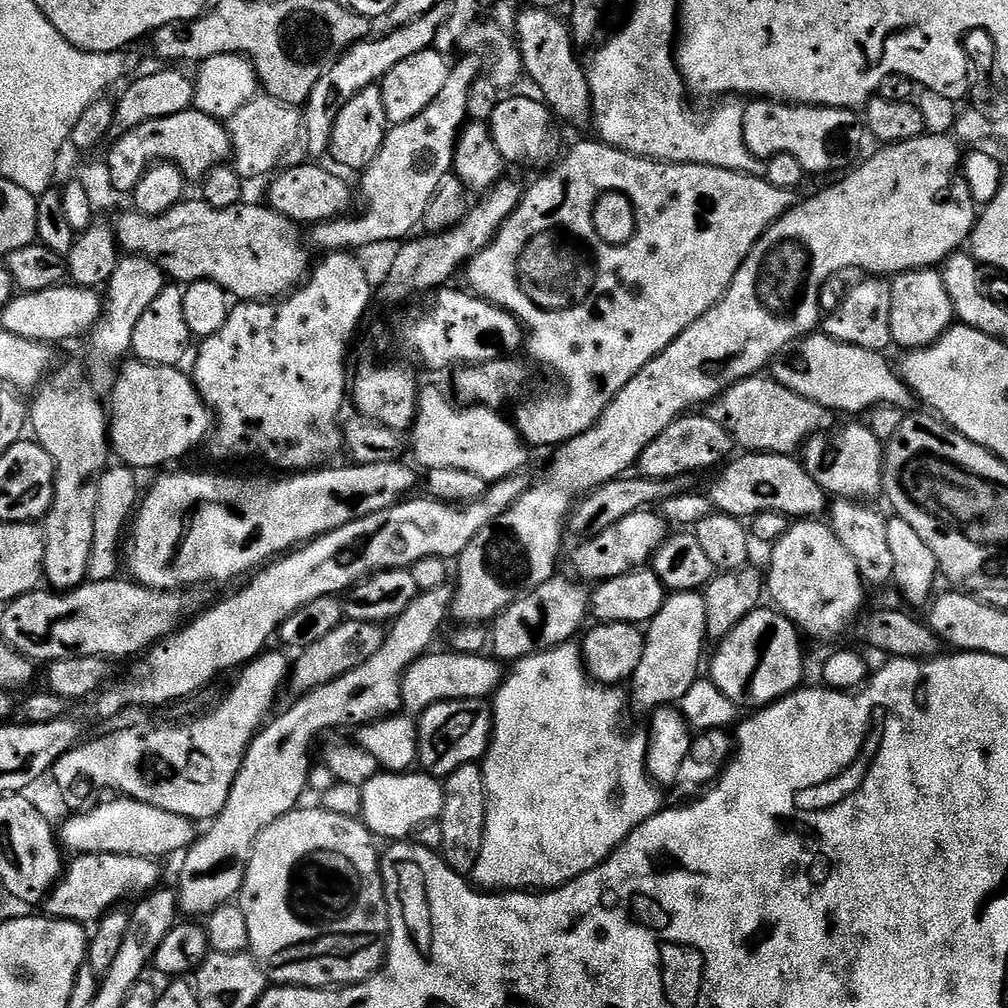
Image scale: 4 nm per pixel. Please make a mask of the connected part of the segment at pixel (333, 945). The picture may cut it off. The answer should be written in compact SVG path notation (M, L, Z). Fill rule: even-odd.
M323 806L316 808L297 807L296 811L278 818L258 838L246 870L244 885L238 897L242 914L246 914L246 927L250 929L250 954L260 964L260 969L268 975L269 981L276 986L293 988L331 988L333 990L367 980L384 965L388 954L388 933L392 931L388 917L388 895L384 893L384 876L380 873L381 853L376 853L377 841L367 826L359 819L330 814Z

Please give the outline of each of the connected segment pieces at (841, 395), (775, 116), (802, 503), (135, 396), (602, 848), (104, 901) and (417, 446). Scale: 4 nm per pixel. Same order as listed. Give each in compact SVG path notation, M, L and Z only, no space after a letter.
M813 334L805 336L795 346L789 346L772 361L771 375L780 384L818 402L823 408L840 412L864 412L887 406L908 410L914 395L904 384L895 367L888 365L889 357L882 352L866 350L862 346L850 346L838 342L833 336Z
M763 98L744 104L742 134L750 154L765 162L776 155L790 155L808 174L847 169L860 144L860 132L862 136L861 117L846 108L797 106Z
M758 452L738 456L719 469L720 477L710 491L710 499L719 511L741 518L751 518L757 512L780 512L789 518L820 518L823 512L825 515L829 497L795 455Z
M135 358L129 359L117 371L110 393L108 438L111 451L121 465L133 470L160 468L163 464L182 459L203 440L205 443L209 439L214 428L214 417L191 375L180 371L184 370L144 364Z
M569 642L567 644L559 644L557 648L550 648L543 652L538 652L534 656L525 656L522 660L517 660L511 665L510 671L505 675L504 679L500 681L500 688L494 693L494 699L491 701L492 705L492 743L488 745L488 752L484 755L482 767L484 769L485 790L488 794L488 813L485 818L485 840L482 842L482 848L477 855L477 864L473 868L470 875L471 879L475 881L481 889L487 890L493 894L498 892L519 892L521 890L555 890L568 884L574 878L578 878L582 874L586 874L590 870L594 870L604 860L609 860L612 856L612 851L619 846L620 843L628 837L638 826L642 826L642 822L646 822L651 816L657 816L662 811L662 803L660 804L661 789L653 783L652 777L648 775L647 771L647 750L648 737L644 732L636 732L633 736L628 736L628 732L624 729L624 711L630 708L630 700L626 695L625 689L620 686L609 686L606 684L598 684L591 676L588 675L584 667L584 658L579 647L575 648L575 643Z
M86 852L67 865L64 875L48 894L42 908L57 920L72 920L75 924L91 925L107 912L113 911L127 896L143 897L161 883L160 868L147 856L123 856L109 852Z
M423 385L417 393L416 418L410 430L415 465L426 472L430 469L469 471L489 484L523 471L529 449L515 427L500 415L484 405L457 404L447 389Z

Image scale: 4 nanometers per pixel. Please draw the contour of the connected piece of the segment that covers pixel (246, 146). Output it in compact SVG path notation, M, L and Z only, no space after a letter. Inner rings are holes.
M260 94L232 115L226 127L232 142L233 168L245 182L252 182L270 173L283 159L288 160L284 162L293 161L290 160L294 156L292 149L297 144L299 146L303 137L303 115L297 107L279 103L267 94Z

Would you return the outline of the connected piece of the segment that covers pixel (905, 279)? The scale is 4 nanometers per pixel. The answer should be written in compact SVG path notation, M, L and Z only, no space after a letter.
M935 267L902 272L891 281L890 334L893 345L900 350L929 348L954 323L950 294L946 294L944 277Z

